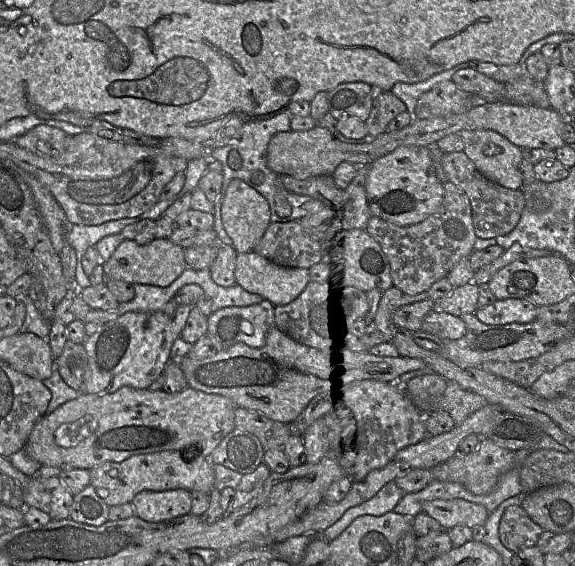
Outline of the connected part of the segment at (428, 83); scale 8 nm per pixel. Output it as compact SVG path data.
M461 63L452 69L436 74L429 79L419 83L399 82L392 87L391 92L406 105L407 111L413 115L414 118L415 108L419 97L440 83L451 81L454 73L461 68L469 67L467 67L467 64Z

